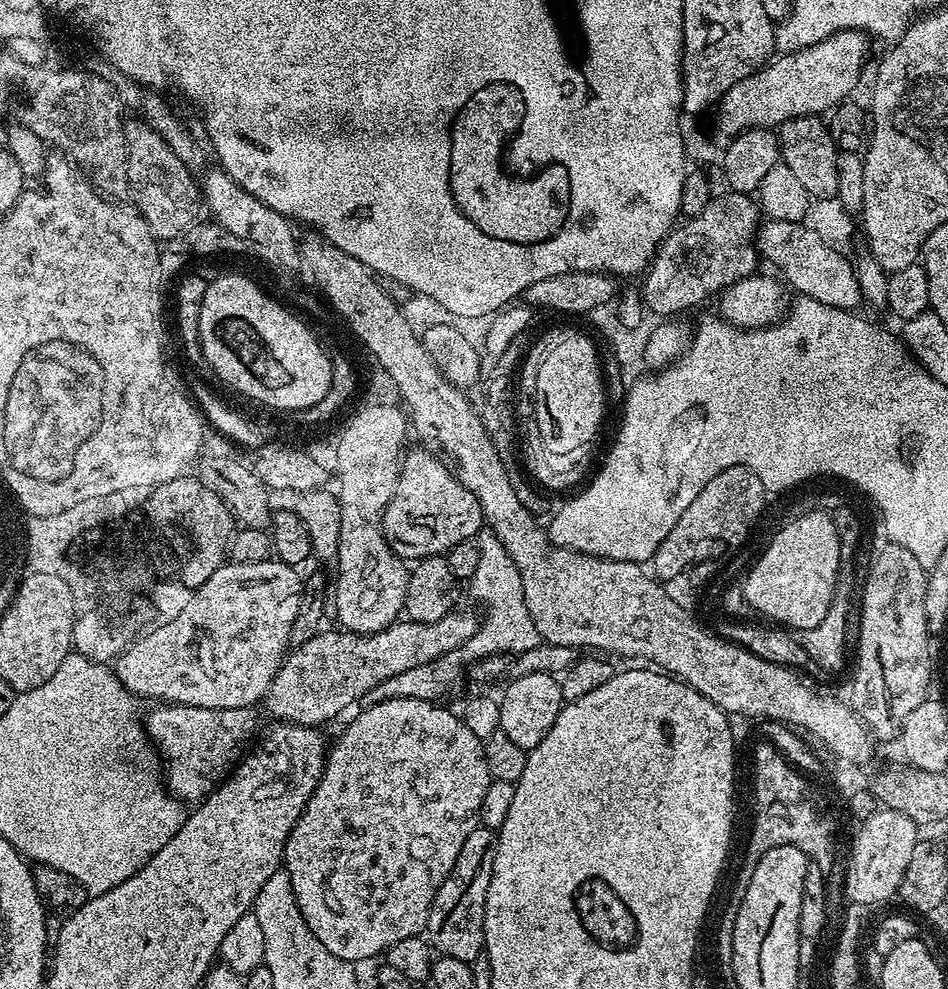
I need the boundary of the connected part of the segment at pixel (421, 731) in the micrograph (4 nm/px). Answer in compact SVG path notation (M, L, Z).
M392 694L389 700L380 700L369 708L364 708L344 728L344 733L336 740L336 745L326 752L324 769L320 775L314 794L306 802L302 814L296 819L292 833L284 847L283 867L290 874L290 882L294 890L294 898L298 902L298 910L302 910L302 918L306 926L338 958L349 962L368 960L371 956L387 953L394 942L402 942L402 938L419 936L427 929L430 918L430 906L442 886L442 882L450 874L454 862L458 858L458 850L462 850L462 842L480 824L480 807L486 795L489 782L488 767L484 757L484 745L474 736L473 731L464 724L461 717L450 709L443 708L440 702L419 700L416 696Z

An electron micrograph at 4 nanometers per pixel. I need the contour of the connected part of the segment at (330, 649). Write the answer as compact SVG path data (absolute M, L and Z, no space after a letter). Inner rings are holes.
M460 611L447 612L442 618L438 618L438 622L425 624L404 618L389 628L383 628L381 632L371 632L369 636L359 636L357 632L347 630L321 630L308 642L293 647L285 655L266 697L269 714L276 716L272 718L277 721L305 726L321 726L320 724L326 723L327 720L334 719L343 708L350 707L355 700L360 700L367 692L374 691L379 684L387 685L391 676L402 674L402 670L414 670L414 666L434 662L438 657L450 654L470 642L470 638L474 638L474 634L480 629L481 617L477 613L475 616L472 612Z

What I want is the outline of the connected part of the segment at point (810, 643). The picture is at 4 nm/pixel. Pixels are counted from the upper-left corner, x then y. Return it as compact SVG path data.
M837 507L831 513L834 524L840 524L838 538L840 539L840 561L838 562L838 574L836 575L836 589L832 595L830 606L826 610L826 618L818 622L816 628L801 628L798 639L802 650L822 666L825 674L840 672L844 668L844 652L849 651L848 646L848 615L850 614L850 598L857 595L858 589L854 586L854 570L858 563L856 555L860 552L860 520L848 508Z

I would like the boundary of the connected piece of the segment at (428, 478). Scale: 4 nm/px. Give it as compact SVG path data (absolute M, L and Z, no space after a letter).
M409 451L403 457L396 492L380 518L380 528L390 550L405 562L444 556L458 542L472 540L482 528L480 507L474 494L458 483L451 467L439 455L423 451Z

